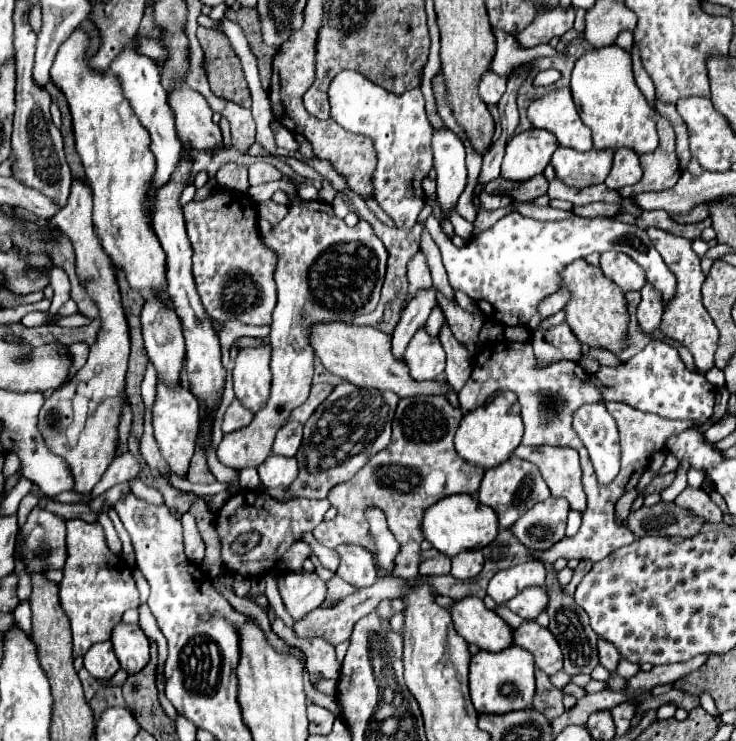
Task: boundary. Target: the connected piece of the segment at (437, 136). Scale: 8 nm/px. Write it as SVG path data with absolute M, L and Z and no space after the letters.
M446 127L434 133L432 151L434 151L434 167L438 173L436 197L444 219L448 219L450 211L456 209L458 197L466 187L466 161L464 161L466 151L462 141Z

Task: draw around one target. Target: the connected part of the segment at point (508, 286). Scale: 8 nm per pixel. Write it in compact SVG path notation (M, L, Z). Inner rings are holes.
M514 211L494 223L490 229L472 235L468 245L464 245L462 249L454 247L452 241L448 241L433 214L426 220L425 226L442 251L450 285L474 299L478 309L488 319L500 321L508 327L526 327L532 333L530 343L534 347L534 357L540 367L546 367L560 359L580 361L582 357L582 345L570 331L568 323L540 329L544 317L538 313L538 303L560 289L560 273L568 263L590 253L620 251L630 255L638 265L644 267L646 279L654 287L658 287L658 291L662 291L664 303L674 297L676 279L674 275L670 275L670 269L650 243L646 231L636 225L626 225L618 219L570 217L560 221L536 221Z

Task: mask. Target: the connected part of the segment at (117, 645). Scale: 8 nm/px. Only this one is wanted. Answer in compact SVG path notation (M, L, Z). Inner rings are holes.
M118 623L110 637L116 657L128 675L140 673L150 659L150 641L140 625Z

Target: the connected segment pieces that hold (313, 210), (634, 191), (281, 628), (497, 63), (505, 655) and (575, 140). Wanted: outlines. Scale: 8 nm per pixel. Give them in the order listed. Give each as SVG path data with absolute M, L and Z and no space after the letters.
M274 181L251 186L247 196L255 204L271 199L276 191L284 191L290 199L288 215L272 225L270 233L260 235L262 243L276 253L274 281L278 285L278 303L274 309L270 345L272 345L272 389L266 405L254 415L248 427L226 433L218 447L218 461L222 465L244 469L258 467L272 451L278 429L288 421L290 413L308 399L314 351L308 343L308 329L318 321L352 321L358 315L372 313L380 299L382 279L386 273L386 249L374 235L366 221L348 227L344 219L336 217L330 203L304 201L296 195L290 181Z
M658 117L658 137L660 137L660 145L652 153L646 153L640 157L640 163L644 169L642 181L636 185L626 185L618 189L622 197L632 197L644 191L664 191L674 187L676 181L680 179L682 171L674 149L676 135L674 135L672 123L666 117Z
M280 619L274 621L272 631L284 641L290 643L290 647L300 649L306 657L306 671L310 675L312 685L316 687L316 683L320 679L338 679L340 677L340 663L336 661L334 655L334 647L326 641L326 639L302 639L294 633L292 627L286 627Z
M492 29L496 37L496 55L494 55L491 70L498 75L508 77L510 71L514 69L514 63L528 63L538 57L550 57L556 49L550 45L538 45L532 49L520 49L514 43L514 37L508 35L506 31Z
M510 645L498 653L478 651L470 659L468 689L470 689L470 697L478 713L506 713L506 711L528 707L534 697L532 655L518 645Z
M568 87L550 91L532 101L528 107L528 119L532 127L554 133L562 147L572 147L578 151L592 149L590 127L586 127L576 113Z

